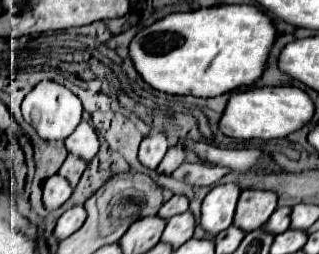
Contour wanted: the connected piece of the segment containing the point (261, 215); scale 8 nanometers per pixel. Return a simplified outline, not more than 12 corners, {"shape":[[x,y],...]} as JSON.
{"shape":[[241,191],[233,223],[249,233],[277,209],[273,191]]}

